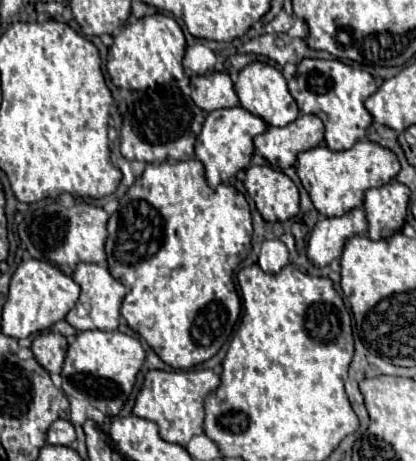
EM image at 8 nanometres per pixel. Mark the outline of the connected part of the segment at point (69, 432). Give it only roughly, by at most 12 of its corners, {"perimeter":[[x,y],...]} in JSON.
{"perimeter":[[57,419],[51,423],[47,443],[71,445],[75,429],[71,421]]}

